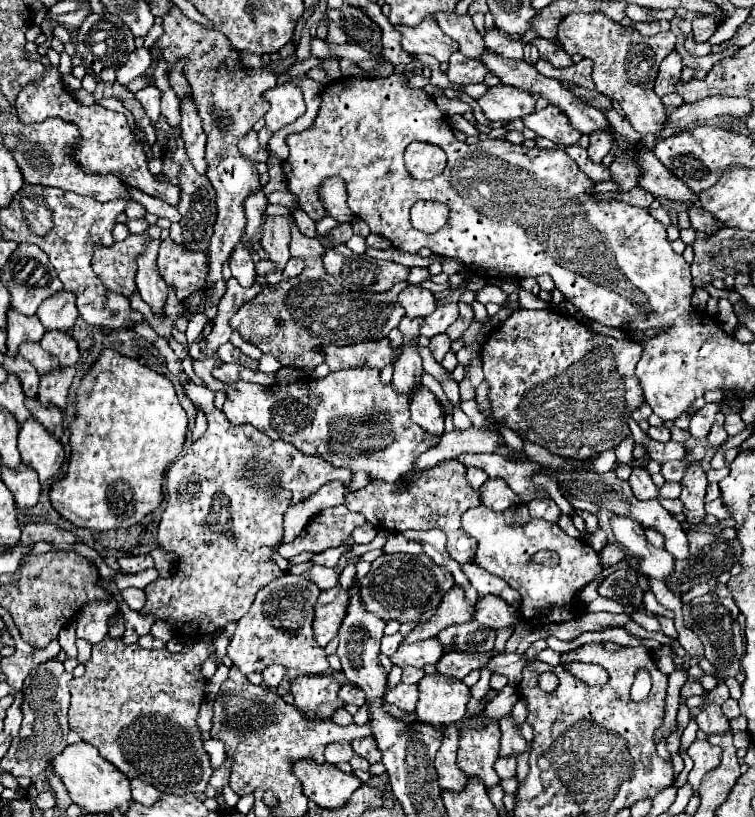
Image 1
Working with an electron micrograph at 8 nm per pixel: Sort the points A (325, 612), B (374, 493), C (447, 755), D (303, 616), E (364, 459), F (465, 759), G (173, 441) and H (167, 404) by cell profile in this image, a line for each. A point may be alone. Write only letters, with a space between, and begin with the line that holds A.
A
B
C
D
E
F
G H

